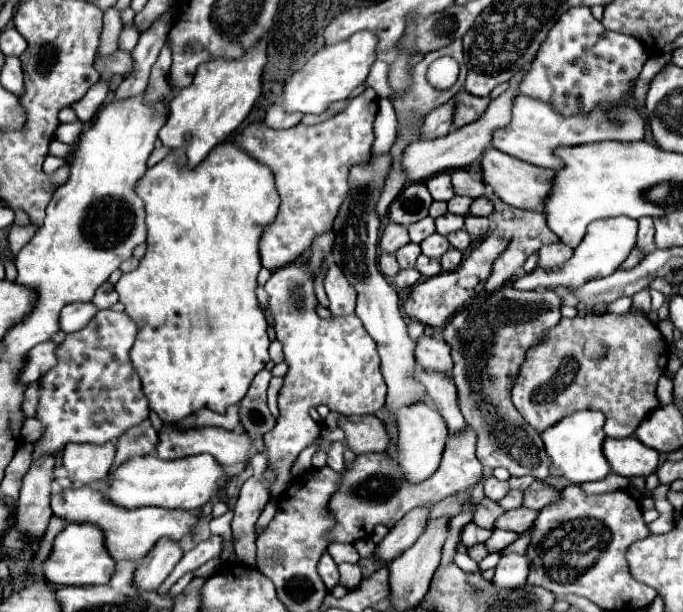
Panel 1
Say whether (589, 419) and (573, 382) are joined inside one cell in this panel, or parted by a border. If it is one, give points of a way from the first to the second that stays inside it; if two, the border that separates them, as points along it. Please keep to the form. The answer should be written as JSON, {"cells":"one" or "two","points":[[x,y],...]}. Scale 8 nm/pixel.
{"cells":"two","points":[[541,435],[545,430],[563,420],[563,418],[579,410],[598,410],[606,416],[603,426],[606,437]]}

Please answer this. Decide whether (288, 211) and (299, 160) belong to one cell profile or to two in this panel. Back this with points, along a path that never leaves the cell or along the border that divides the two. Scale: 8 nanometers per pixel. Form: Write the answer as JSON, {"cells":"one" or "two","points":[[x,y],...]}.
{"cells":"one","points":[[303,188]]}

